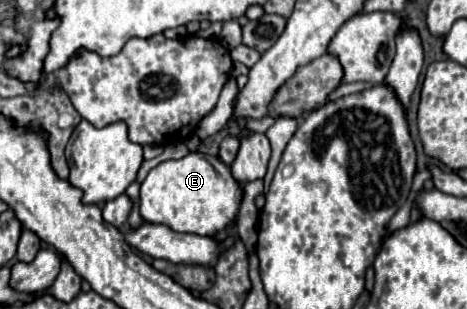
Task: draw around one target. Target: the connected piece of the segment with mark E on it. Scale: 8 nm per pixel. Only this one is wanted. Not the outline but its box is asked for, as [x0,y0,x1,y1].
[139,153,243,235]

